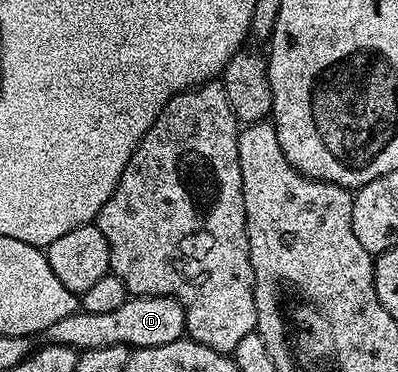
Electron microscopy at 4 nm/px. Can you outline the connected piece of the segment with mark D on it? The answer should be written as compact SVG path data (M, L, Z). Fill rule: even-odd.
M137 295L130 297L114 313L90 313L78 309L70 317L62 317L46 332L48 343L71 347L79 353L86 349L102 349L108 345L122 345L129 349L170 345L170 341L185 338L184 306L169 295Z

